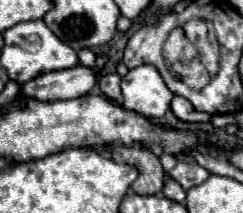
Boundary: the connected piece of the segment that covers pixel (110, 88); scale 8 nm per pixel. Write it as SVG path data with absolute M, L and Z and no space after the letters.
M105 73L99 79L101 93L111 101L121 101L121 77L117 73Z

